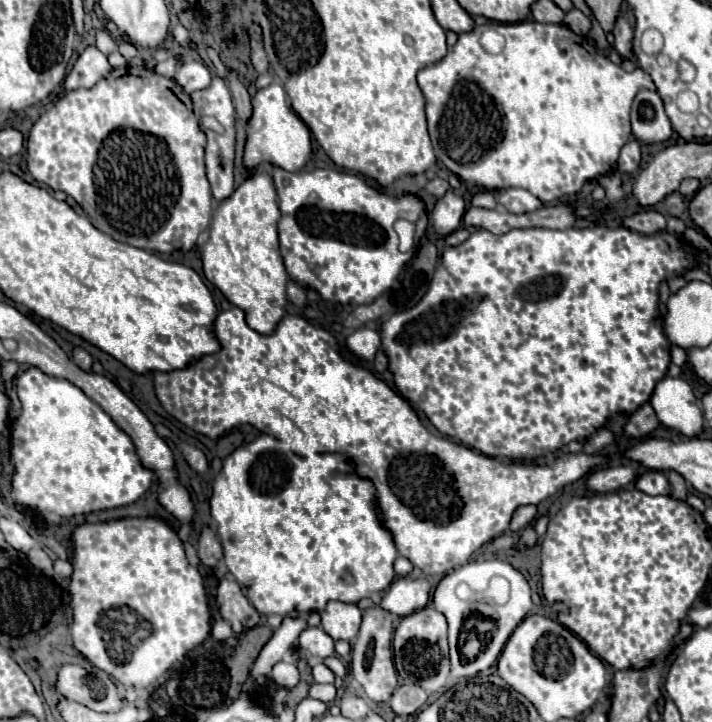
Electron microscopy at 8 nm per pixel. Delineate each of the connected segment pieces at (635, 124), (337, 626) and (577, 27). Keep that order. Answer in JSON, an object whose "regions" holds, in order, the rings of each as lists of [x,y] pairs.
{"regions":[[[[642,89],[632,103],[632,135],[640,143],[660,143],[672,135],[672,123],[664,113],[658,93]]],[[[330,601],[322,611],[322,629],[334,639],[354,639],[362,621],[362,611],[352,603]]],[[[574,7],[572,11],[566,13],[564,25],[570,27],[570,31],[574,31],[576,35],[586,35],[586,33],[590,31],[590,27],[592,27],[592,21],[590,21],[590,17],[586,17],[580,9]]]]}

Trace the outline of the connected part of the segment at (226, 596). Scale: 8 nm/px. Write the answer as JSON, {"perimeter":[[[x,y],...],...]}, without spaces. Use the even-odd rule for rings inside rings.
{"perimeter":[[[222,579],[216,589],[216,605],[224,621],[230,621],[234,635],[240,635],[244,629],[244,621],[250,615],[250,603],[244,597],[240,585],[236,581]]]}

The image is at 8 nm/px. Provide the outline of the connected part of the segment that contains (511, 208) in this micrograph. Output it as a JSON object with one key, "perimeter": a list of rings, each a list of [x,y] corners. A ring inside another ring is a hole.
{"perimeter":[[[504,189],[498,193],[498,203],[508,211],[508,213],[530,213],[536,211],[538,207],[542,207],[544,203],[534,197],[532,193],[528,193],[526,189]]]}

